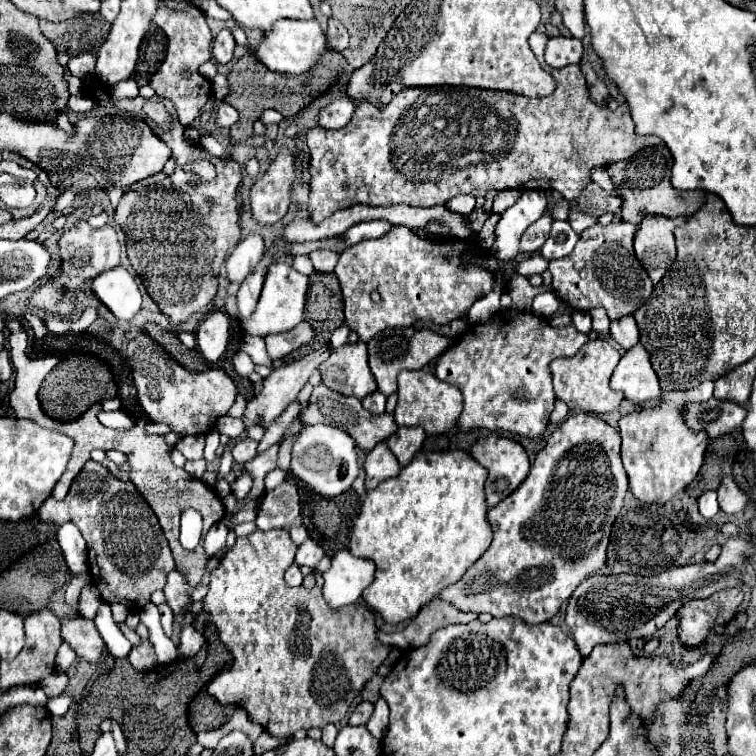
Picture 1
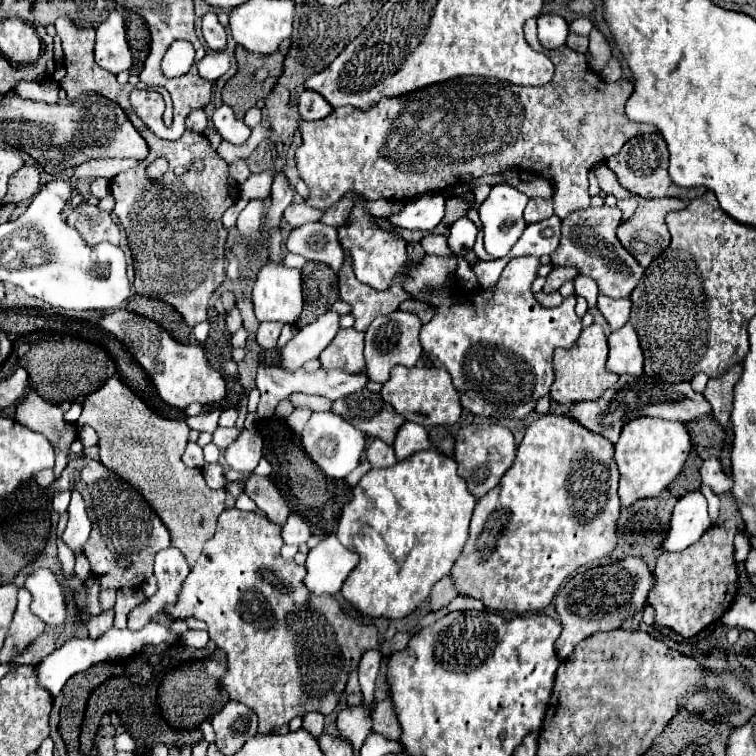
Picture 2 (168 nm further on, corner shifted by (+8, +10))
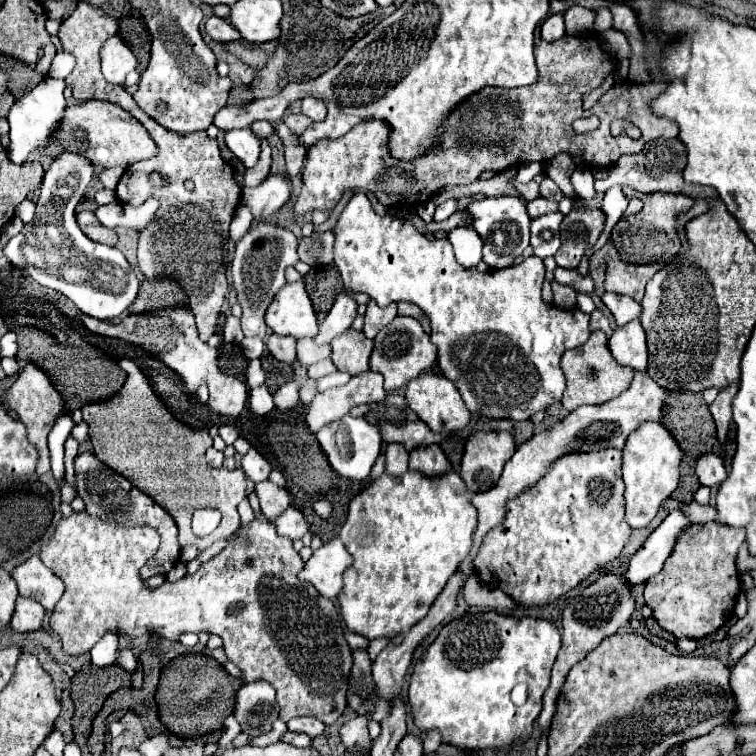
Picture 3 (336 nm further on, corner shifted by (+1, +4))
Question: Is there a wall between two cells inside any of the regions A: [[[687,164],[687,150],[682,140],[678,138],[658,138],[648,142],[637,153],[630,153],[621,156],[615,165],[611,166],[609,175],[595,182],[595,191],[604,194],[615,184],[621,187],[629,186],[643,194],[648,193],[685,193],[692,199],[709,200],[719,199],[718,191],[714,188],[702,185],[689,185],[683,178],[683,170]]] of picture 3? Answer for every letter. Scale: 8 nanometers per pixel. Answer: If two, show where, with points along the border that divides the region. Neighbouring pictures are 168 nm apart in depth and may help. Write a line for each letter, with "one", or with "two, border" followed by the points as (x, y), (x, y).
A: one

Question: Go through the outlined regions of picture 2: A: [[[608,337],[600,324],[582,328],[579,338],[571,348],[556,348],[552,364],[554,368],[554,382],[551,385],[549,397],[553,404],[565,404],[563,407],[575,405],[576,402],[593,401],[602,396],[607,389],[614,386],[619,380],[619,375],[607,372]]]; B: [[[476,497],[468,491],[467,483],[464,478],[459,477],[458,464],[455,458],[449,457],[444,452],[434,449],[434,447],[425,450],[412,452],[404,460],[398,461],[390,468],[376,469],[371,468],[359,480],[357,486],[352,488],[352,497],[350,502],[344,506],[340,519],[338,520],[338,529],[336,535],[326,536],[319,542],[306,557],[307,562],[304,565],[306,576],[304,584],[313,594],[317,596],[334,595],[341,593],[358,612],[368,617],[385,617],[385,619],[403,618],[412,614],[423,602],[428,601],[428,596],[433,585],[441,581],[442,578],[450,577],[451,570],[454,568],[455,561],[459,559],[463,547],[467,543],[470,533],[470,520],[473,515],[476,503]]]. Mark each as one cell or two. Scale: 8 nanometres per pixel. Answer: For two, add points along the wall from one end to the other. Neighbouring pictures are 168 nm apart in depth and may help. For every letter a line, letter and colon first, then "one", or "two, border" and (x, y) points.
A: one
B: two, border (336, 535), (343, 545), (354, 551), (359, 557), (350, 574), (342, 582), (340, 591)

